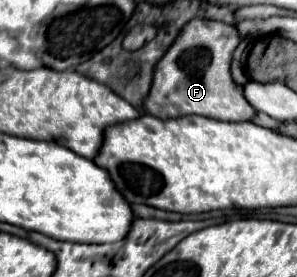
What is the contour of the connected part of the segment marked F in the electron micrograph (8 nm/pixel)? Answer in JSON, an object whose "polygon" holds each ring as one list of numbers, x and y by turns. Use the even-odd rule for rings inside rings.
{"polygon":[[201,18,187,22,183,34,179,34,155,68,151,88,142,106,144,113,161,120,187,114,199,114,227,122,253,120,257,112,245,100,243,86,235,84,229,72,231,54,239,40,241,36,237,26]]}

